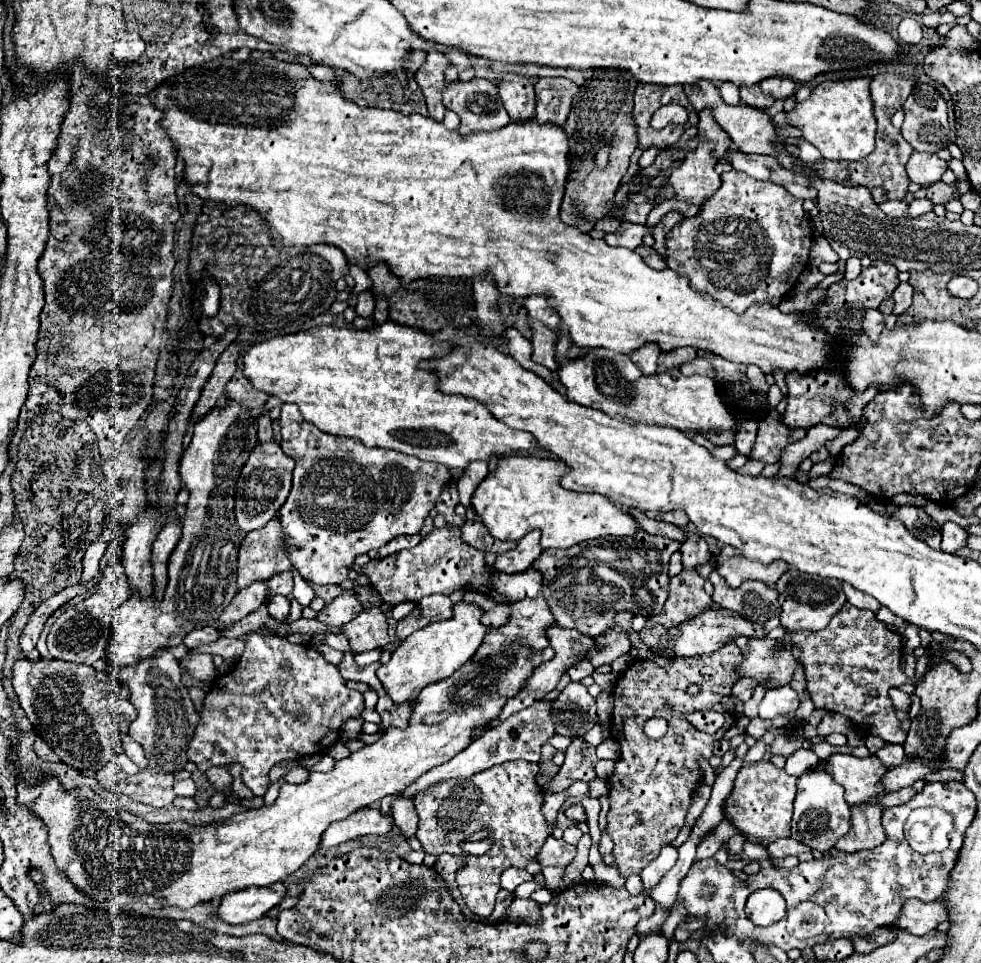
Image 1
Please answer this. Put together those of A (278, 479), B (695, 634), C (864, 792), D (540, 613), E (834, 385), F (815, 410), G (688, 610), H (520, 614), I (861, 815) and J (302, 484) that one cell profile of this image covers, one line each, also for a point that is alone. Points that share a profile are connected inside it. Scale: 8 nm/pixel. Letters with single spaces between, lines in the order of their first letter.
A
B
C
D H
E F
G
I
J

